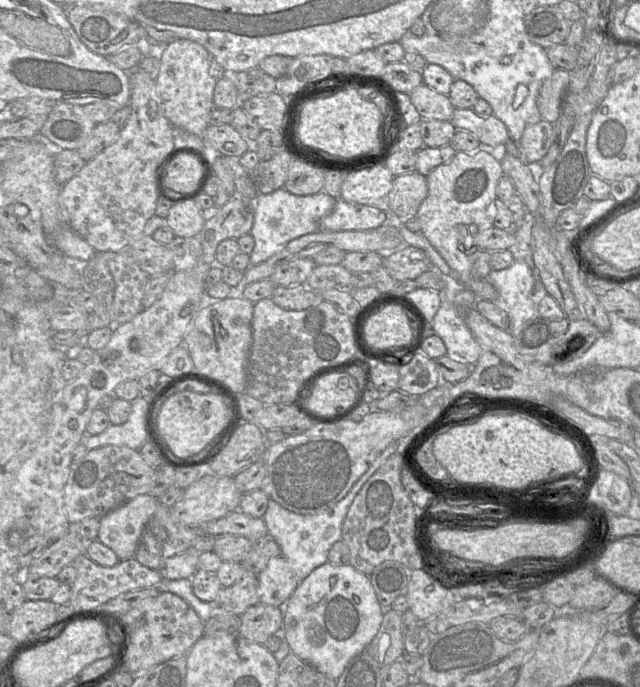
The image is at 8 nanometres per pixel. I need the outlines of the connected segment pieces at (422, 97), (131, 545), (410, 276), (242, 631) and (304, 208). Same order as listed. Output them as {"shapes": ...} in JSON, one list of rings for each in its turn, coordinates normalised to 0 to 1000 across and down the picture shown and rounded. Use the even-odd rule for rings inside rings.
{"shapes":[[[[661,121],[639,135],[639,140],[659,175],[705,176],[713,157],[700,138],[689,137]]],[[[236,719],[216,721],[155,754],[152,786],[175,799],[188,815],[209,811],[223,769],[247,737],[247,728]]],[[[631,358],[600,371],[600,387],[620,410],[650,408],[672,392],[672,378],[656,361]]],[[[403,876],[375,895],[372,923],[389,933],[413,937],[441,910],[439,885]]],[[[438,274],[422,282],[402,282],[397,290],[397,320],[391,341],[398,357],[391,368],[391,386],[403,386],[441,364],[450,352],[498,335],[498,322],[514,313],[527,294],[506,278],[466,285]]]]}

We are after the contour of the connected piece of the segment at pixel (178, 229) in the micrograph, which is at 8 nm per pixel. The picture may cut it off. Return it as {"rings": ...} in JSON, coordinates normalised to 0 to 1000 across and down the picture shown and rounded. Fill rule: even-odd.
{"rings":[[[305,291],[281,294],[267,301],[258,328],[273,344],[291,348],[309,345],[319,330],[323,311]]]}

